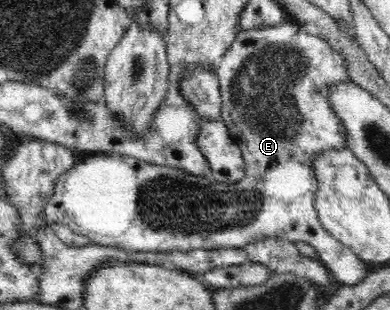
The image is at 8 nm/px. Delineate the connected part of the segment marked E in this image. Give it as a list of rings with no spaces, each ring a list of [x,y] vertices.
[[[288,20],[277,26],[241,31],[215,72],[222,98],[220,118],[228,126],[244,158],[245,174],[239,182],[221,184],[178,168],[152,165],[129,156],[86,154],[58,178],[55,192],[43,208],[45,224],[65,225],[95,243],[122,246],[135,253],[243,248],[265,237],[306,242],[315,247],[319,260],[336,282],[344,286],[363,282],[370,273],[367,263],[324,229],[314,205],[319,183],[311,169],[313,154],[347,148],[344,126],[328,101],[329,86],[351,82],[344,58],[324,39],[315,33],[303,32],[301,26]]]

